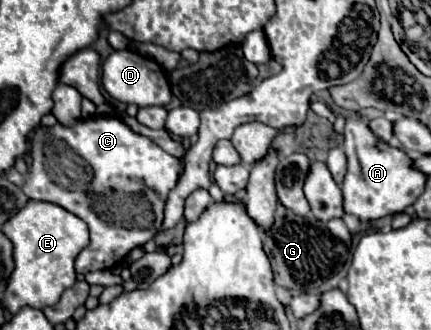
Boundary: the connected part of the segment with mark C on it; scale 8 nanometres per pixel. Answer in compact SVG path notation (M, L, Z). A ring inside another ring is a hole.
M89 117L73 127L37 127L31 155L33 165L25 179L23 193L29 199L61 205L89 225L91 247L85 247L75 259L75 271L83 275L97 269L115 269L131 249L145 245L157 235L167 193L175 187L181 171L179 159L165 153L149 137L131 131L117 117ZM69 149L75 151L75 155L69 155ZM87 181L91 181L89 187Z

